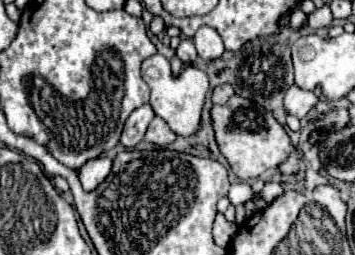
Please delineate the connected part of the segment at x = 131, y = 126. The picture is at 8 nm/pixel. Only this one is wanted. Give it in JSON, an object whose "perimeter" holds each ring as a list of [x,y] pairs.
{"perimeter":[[[141,106],[137,110],[133,110],[125,122],[125,128],[123,128],[123,134],[121,134],[121,144],[125,148],[135,148],[143,136],[145,136],[145,130],[149,126],[149,122],[153,120],[153,108],[151,106]]]}

